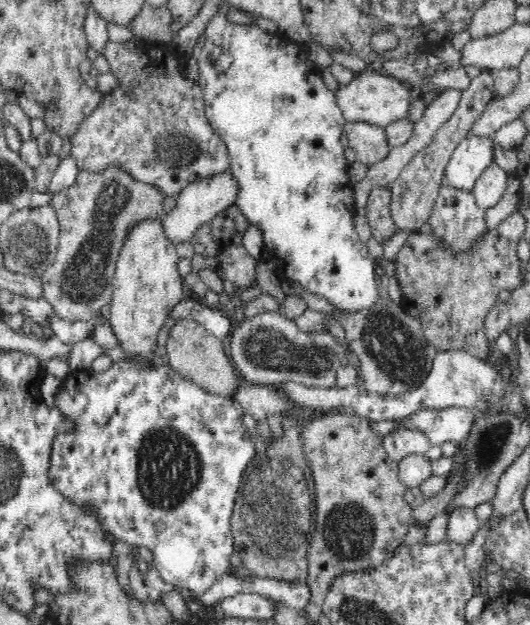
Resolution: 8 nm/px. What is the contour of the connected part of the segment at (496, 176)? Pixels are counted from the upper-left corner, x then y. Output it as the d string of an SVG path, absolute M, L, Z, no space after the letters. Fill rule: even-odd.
M496 163L490 164L475 183L473 194L483 209L492 208L504 196L507 187L506 172Z

